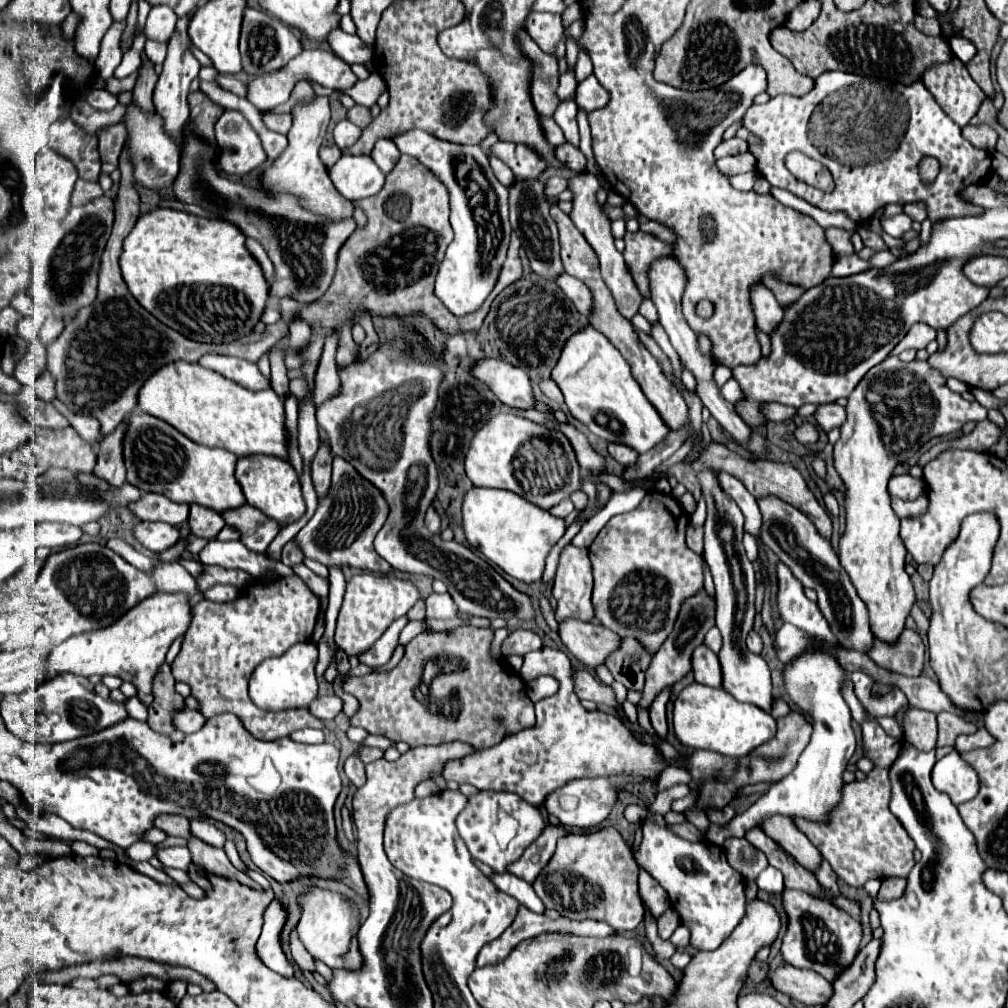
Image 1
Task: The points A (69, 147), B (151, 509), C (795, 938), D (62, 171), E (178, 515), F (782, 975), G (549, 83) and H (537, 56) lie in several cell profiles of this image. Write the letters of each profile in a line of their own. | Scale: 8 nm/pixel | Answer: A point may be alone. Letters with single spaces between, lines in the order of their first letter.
A
B E
C
D
F
G H

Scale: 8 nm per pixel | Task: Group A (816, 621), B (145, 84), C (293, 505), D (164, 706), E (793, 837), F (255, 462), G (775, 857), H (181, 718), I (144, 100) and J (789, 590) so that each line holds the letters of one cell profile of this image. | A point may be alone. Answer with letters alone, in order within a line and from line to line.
A J
B I
C F
D
E
G
H

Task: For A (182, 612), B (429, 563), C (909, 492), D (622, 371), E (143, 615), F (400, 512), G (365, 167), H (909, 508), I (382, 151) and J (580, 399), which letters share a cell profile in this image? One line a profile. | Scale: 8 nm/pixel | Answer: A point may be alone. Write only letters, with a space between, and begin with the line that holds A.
A E
B F
C
D J
G
H
I

